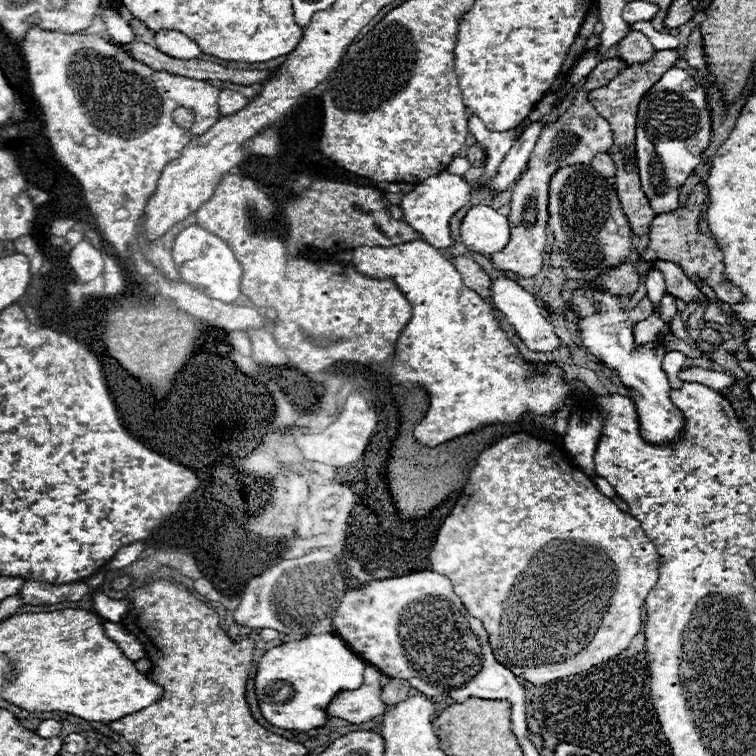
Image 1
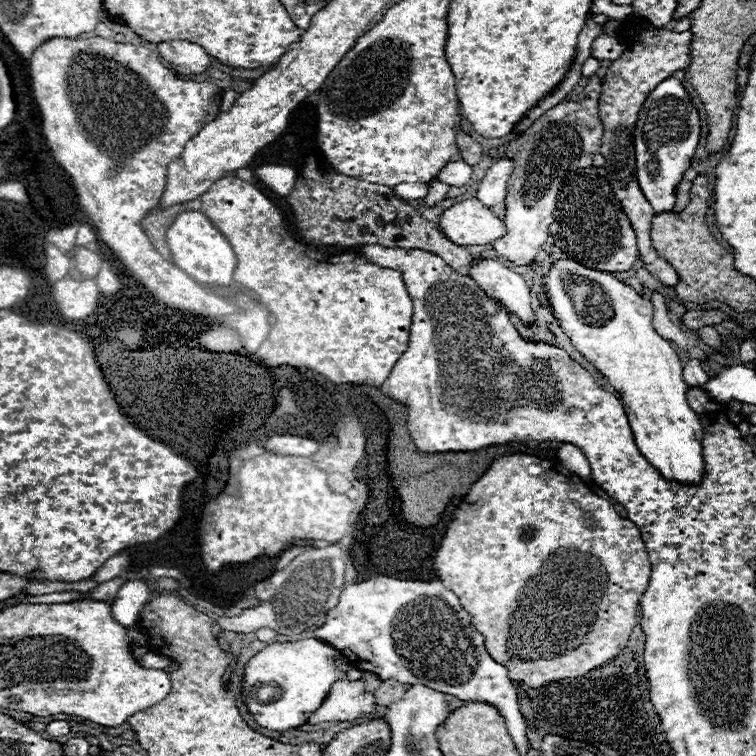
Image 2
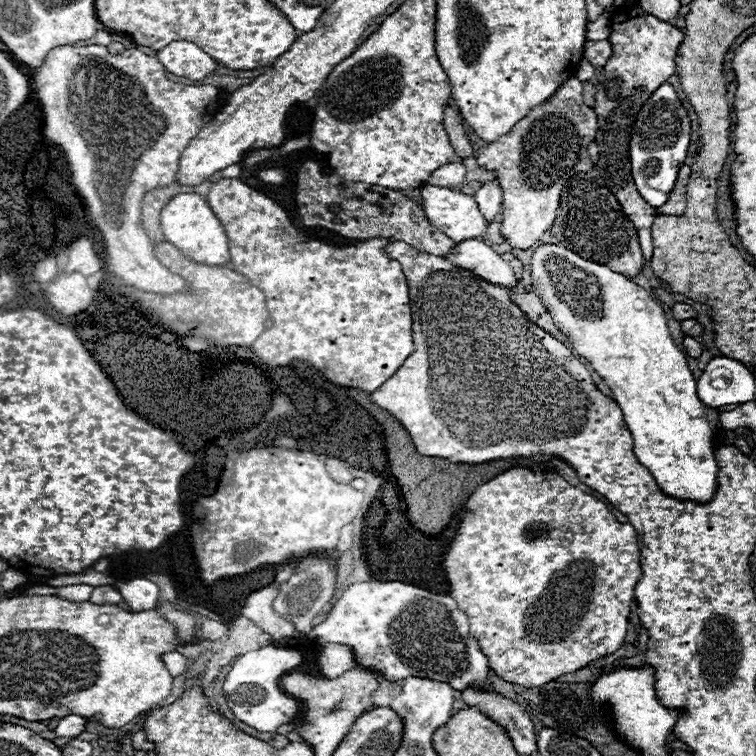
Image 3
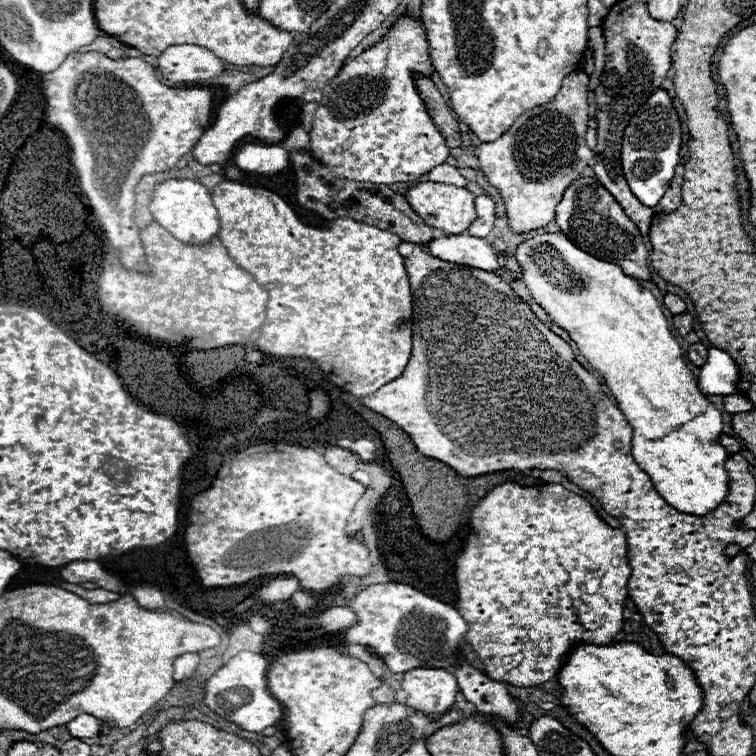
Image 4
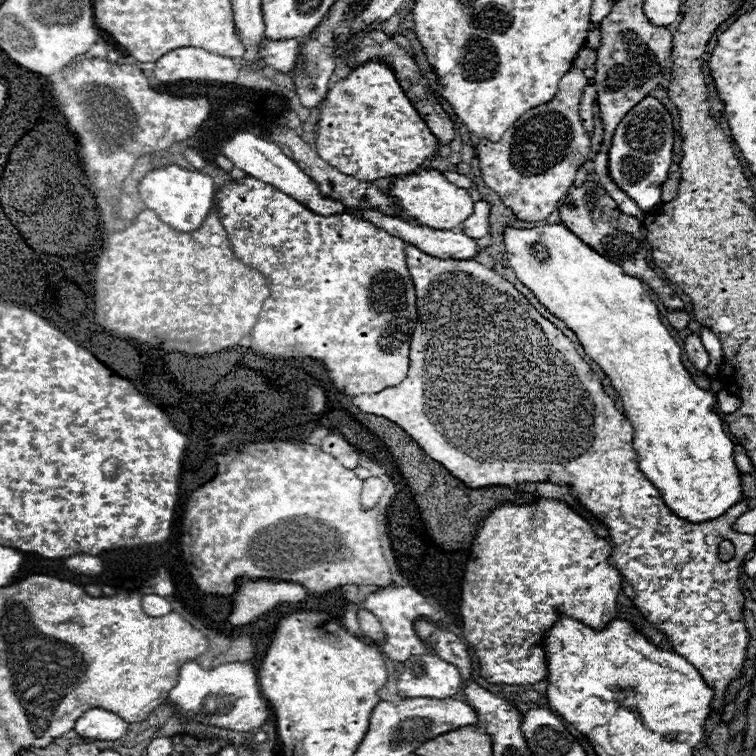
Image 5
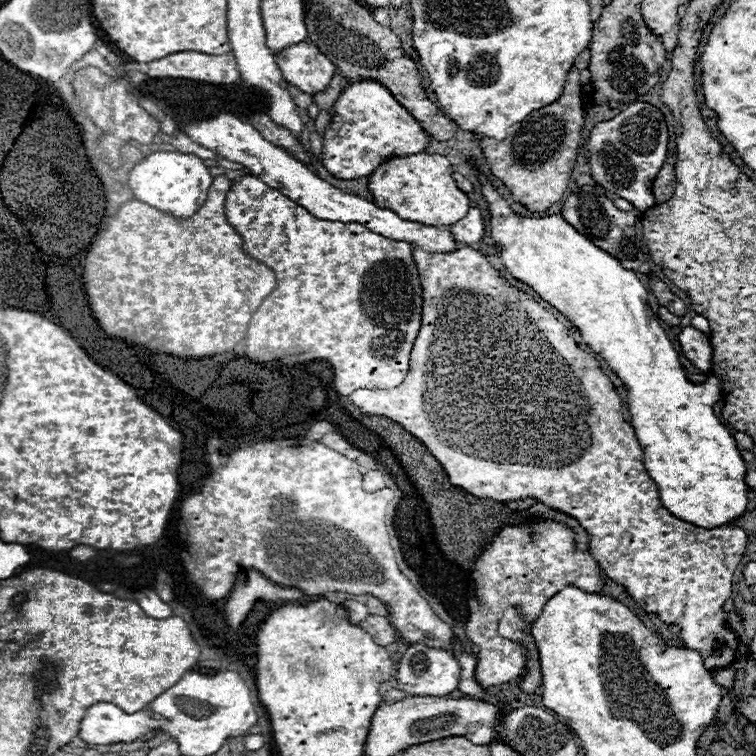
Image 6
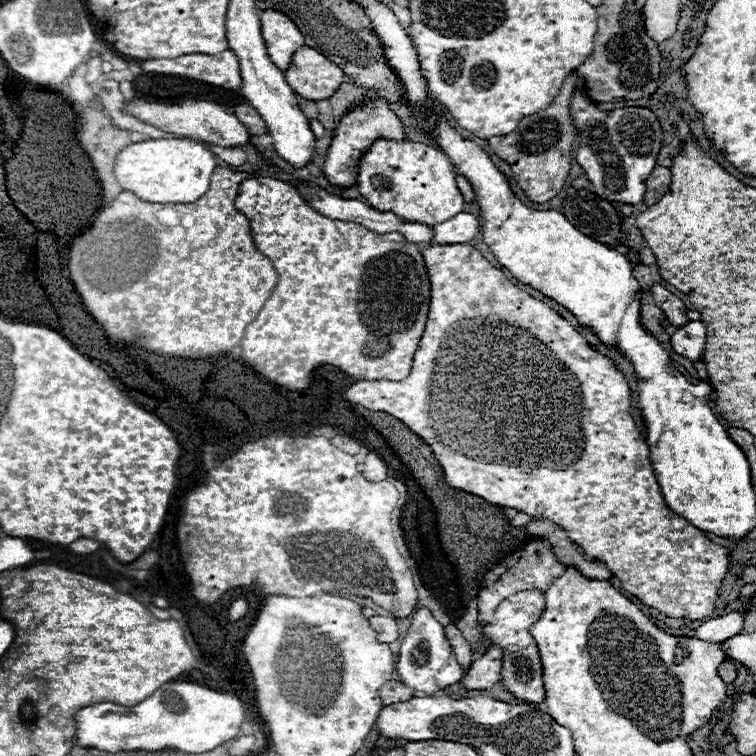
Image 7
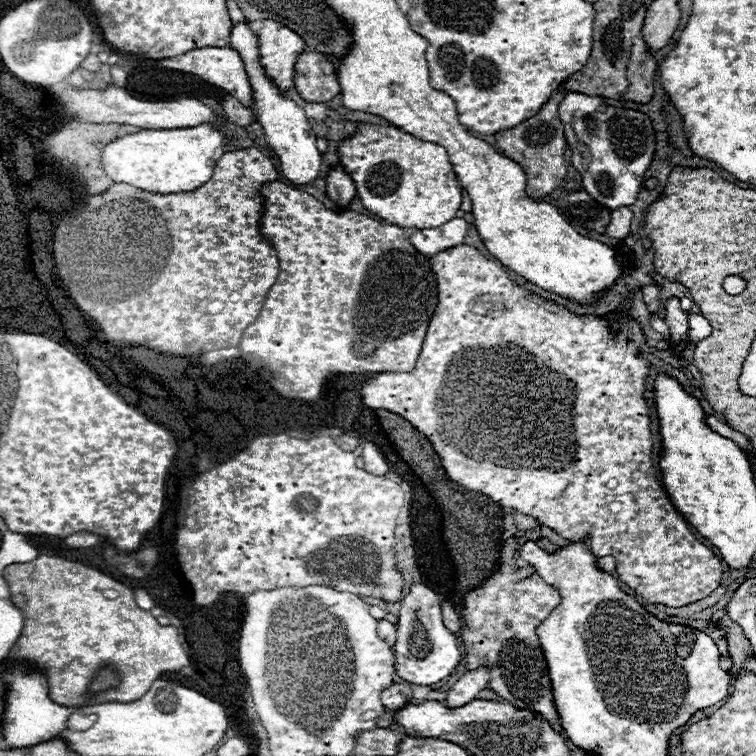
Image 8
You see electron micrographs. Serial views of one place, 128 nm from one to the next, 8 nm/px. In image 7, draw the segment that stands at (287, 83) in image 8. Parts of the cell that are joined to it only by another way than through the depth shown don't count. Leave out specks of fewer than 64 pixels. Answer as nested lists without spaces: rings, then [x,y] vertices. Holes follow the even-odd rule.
[[[264,10],[260,14],[260,22],[268,56],[282,72],[286,72],[292,62],[292,54],[304,46],[302,32],[288,16],[276,10]]]

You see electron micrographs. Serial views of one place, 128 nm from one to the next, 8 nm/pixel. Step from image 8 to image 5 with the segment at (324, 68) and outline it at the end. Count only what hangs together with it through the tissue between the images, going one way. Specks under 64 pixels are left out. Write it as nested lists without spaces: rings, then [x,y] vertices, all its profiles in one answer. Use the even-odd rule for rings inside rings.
[[[264,40],[264,46],[260,46],[262,60],[274,68],[276,72],[290,74],[298,64],[298,40]]]

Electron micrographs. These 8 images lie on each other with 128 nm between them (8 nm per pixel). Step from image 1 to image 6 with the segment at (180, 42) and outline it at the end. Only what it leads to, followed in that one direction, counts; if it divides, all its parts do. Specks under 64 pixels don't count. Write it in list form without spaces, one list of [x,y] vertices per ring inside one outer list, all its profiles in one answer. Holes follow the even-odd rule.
[[[176,52],[152,60],[146,74],[152,78],[188,78],[212,84],[236,84],[240,78],[232,54],[210,56],[202,52]]]

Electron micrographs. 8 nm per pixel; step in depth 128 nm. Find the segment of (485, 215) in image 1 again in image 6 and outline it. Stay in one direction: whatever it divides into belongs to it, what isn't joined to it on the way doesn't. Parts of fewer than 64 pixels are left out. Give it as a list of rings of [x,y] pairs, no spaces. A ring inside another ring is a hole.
[[[418,152],[410,156],[392,156],[370,174],[368,190],[374,196],[376,206],[388,206],[390,210],[396,210],[400,218],[428,222],[428,226],[450,226],[464,218],[470,208],[468,196],[452,178],[450,162],[440,154]]]

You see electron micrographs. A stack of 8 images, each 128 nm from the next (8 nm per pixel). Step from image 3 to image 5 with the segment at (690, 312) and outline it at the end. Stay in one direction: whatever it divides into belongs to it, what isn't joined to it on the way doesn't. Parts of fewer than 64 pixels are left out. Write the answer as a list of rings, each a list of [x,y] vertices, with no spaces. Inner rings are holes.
[[[584,182],[580,188],[574,186],[572,190],[568,190],[566,198],[560,202],[558,210],[560,210],[562,224],[568,226],[568,230],[572,230],[582,242],[592,246],[592,250],[596,250],[598,254],[604,254],[604,258],[622,266],[626,274],[632,274],[634,278],[640,278],[650,288],[654,288],[654,292],[658,294],[658,298],[668,310],[678,310],[678,312],[684,310],[684,302],[678,296],[674,296],[674,292],[664,284],[664,280],[646,262],[650,254],[650,244],[642,234],[640,220],[620,212],[616,202],[604,192],[600,184]]]

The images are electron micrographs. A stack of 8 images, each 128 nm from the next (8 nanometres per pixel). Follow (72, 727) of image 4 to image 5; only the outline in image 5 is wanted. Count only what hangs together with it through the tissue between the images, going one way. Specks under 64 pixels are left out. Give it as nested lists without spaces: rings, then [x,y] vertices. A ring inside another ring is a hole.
[[[92,708],[78,718],[74,730],[92,740],[120,740],[128,734],[130,724],[124,722],[118,714],[104,710],[104,708]]]

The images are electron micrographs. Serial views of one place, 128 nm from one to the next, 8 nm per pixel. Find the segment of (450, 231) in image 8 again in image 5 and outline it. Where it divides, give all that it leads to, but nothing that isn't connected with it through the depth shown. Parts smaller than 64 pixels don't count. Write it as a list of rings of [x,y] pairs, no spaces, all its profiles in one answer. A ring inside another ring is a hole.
[[[482,200],[476,202],[476,204],[474,204],[474,212],[472,212],[472,216],[470,216],[466,222],[462,222],[460,230],[462,230],[464,234],[468,234],[468,238],[474,238],[474,240],[486,236],[486,234],[490,232],[488,214],[490,214],[490,206],[488,206],[488,202],[482,202]]]

